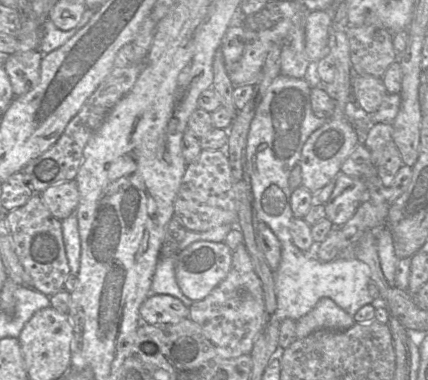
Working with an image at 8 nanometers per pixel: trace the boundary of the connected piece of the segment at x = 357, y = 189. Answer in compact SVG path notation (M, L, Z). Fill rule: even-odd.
M343 173L337 175L334 182L334 190L325 203L326 218L334 226L342 226L353 217L366 198L367 186L363 180Z

